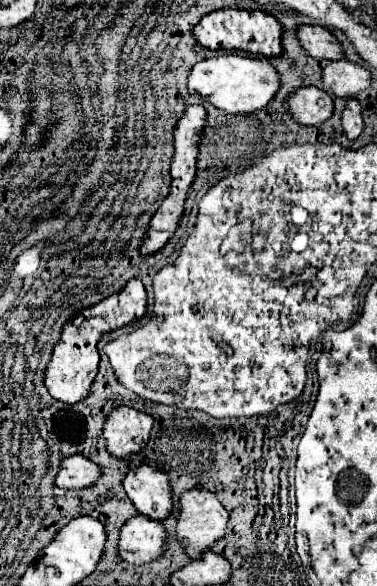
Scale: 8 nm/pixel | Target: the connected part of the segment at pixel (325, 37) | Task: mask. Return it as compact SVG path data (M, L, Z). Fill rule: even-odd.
M298 25L296 37L302 45L302 49L314 57L314 59L328 59L336 61L342 59L342 47L336 41L336 37L326 29L318 25Z

